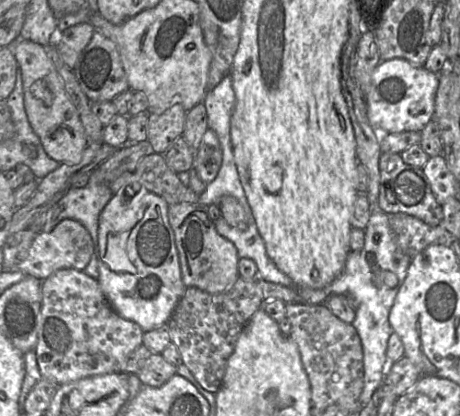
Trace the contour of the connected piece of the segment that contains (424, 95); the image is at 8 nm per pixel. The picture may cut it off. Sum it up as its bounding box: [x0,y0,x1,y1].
[365,58,438,133]

